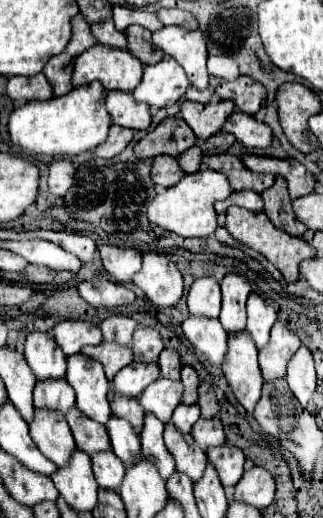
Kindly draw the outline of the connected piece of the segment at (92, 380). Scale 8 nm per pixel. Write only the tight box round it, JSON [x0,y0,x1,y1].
[65,353,111,425]

